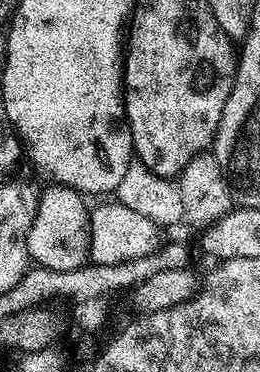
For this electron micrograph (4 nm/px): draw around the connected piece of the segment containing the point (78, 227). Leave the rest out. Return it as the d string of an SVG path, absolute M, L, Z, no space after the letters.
M51 184L39 196L39 210L35 213L33 224L27 237L27 252L30 261L36 267L56 269L69 272L81 268L89 262L91 252L91 223L89 206L86 206L84 195L71 186Z

